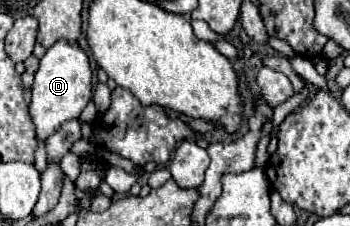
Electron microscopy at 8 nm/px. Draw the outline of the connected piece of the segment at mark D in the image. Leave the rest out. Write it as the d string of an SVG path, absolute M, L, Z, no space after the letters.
M58 40L54 46L46 50L46 54L40 60L40 68L34 76L30 116L36 126L38 140L44 140L50 134L54 134L62 122L78 118L90 100L92 100L92 68L86 52L80 48L78 42Z

